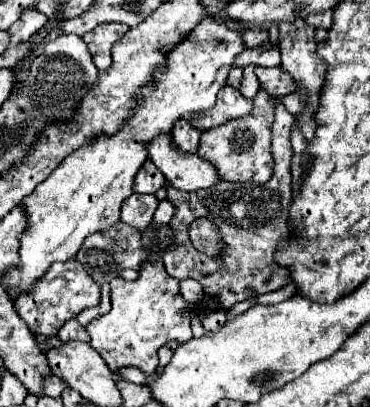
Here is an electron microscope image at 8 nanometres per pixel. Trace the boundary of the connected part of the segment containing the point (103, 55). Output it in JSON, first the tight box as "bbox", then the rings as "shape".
{"bbox":[83,23,129,71],"shape":[[[101,23],[99,27],[95,27],[87,35],[83,35],[83,41],[89,45],[93,63],[99,71],[107,71],[111,67],[111,63],[113,63],[111,47],[117,39],[127,35],[127,31],[129,31],[129,27],[123,23],[121,25],[119,23]]]}

